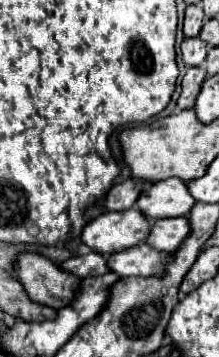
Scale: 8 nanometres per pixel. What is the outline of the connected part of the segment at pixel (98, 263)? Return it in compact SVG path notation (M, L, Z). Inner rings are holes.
M89 252L85 256L77 256L77 258L71 258L67 262L61 264L63 270L67 272L73 272L75 276L79 278L87 278L87 276L101 276L101 274L107 274L109 268L105 264L105 256L97 254L97 252Z

